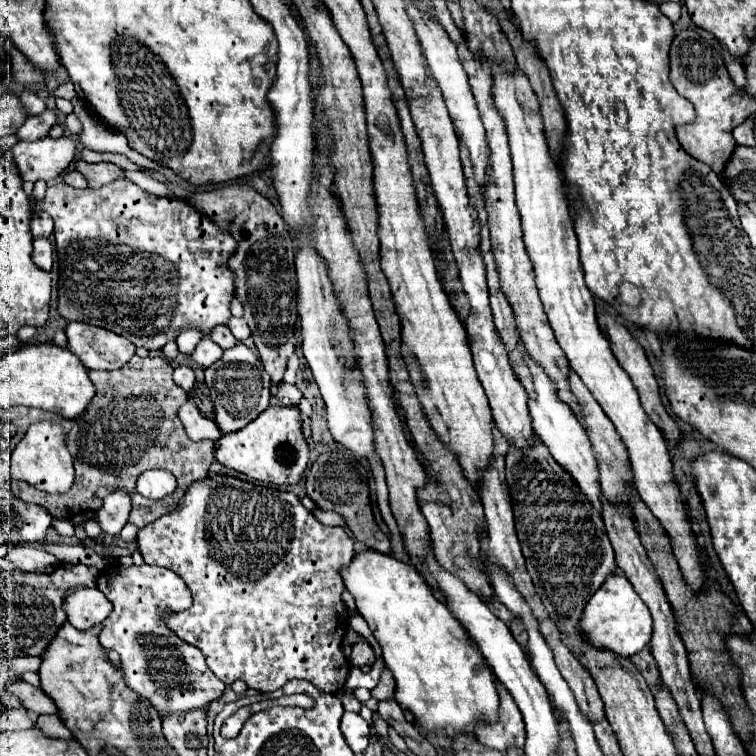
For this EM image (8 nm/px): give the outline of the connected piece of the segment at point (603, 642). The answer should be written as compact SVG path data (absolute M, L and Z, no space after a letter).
M610 575L586 603L584 615L580 617L580 631L584 631L596 647L608 647L608 651L616 651L616 655L628 659L650 641L652 617L630 581L624 575Z

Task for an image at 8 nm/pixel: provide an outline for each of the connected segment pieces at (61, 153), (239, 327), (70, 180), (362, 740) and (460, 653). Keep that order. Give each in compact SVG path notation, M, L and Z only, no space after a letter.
M68 135L60 139L44 137L36 141L18 141L12 147L22 181L54 181L76 157L76 141Z
M232 317L230 323L228 323L228 329L232 331L232 335L234 335L238 341L244 341L244 339L250 337L250 329L248 329L248 325L246 325L244 319L236 319L236 317Z
M76 169L64 173L64 183L68 183L70 187L76 187L76 189L84 189L84 187L86 187L84 175L82 175L80 171L76 171Z
M344 713L342 723L340 723L342 735L348 743L348 747L354 753L364 753L370 741L370 725L360 717L360 713Z
M364 549L352 557L352 563L344 567L342 581L356 601L358 613L370 625L376 641L382 647L384 663L396 679L396 701L402 709L414 713L416 721L426 731L444 733L464 733L476 727L478 715L482 715L484 725L492 725L498 719L498 693L492 679L492 671L486 665L480 649L468 637L458 619L448 611L444 603L436 599L422 575L414 565L402 563L392 555L380 551Z

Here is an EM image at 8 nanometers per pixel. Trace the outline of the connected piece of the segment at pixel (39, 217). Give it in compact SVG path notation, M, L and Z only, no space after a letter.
M32 213L30 227L32 227L34 237L50 237L52 235L52 219L50 219L50 215Z

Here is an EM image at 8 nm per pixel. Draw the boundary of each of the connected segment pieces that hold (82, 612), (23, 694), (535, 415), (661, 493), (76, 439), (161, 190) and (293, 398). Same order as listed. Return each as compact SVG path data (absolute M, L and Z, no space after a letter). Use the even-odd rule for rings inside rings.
M96 587L76 589L64 599L64 611L76 629L88 629L102 623L110 615L112 603Z
M16 679L16 681L8 683L6 691L14 693L22 701L22 705L28 707L28 711L34 711L38 715L56 713L56 705L52 703L52 699L48 695L44 695L40 689L36 689L30 683L22 681L22 679Z
M526 357L526 361L534 375L534 387L536 387L536 399L528 401L534 431L540 437L540 441L548 447L554 461L560 463L564 467L564 471L568 471L572 475L572 479L580 487L580 491L584 495L588 495L588 501L592 503L592 507L596 507L596 511L602 513L600 477L598 477L598 467L596 467L596 455L592 455L592 445L586 439L588 435L584 435L584 427L578 423L578 419L574 417L570 407L566 403L560 403L554 383L546 377L544 371L540 371L540 365L532 357Z
M500 63L492 65L494 77L494 101L500 109L500 115L506 121L510 151L514 163L514 183L516 183L516 205L522 215L524 243L526 251L534 263L536 285L540 291L540 299L544 311L548 315L550 327L556 335L558 345L564 349L570 367L580 375L582 383L594 395L598 405L604 409L608 419L614 423L616 431L624 439L630 463L634 471L634 483L640 499L652 507L652 513L660 523L664 523L664 531L672 535L672 547L676 547L676 561L680 563L680 571L684 571L684 579L692 583L692 587L700 587L700 579L704 579L704 571L696 567L696 537L690 527L690 511L682 499L680 487L672 473L672 461L668 455L666 439L662 431L648 419L644 409L640 407L640 397L628 377L628 373L618 365L610 351L610 343L600 333L596 323L594 295L584 283L584 273L580 267L578 255L578 239L574 233L574 221L568 213L568 201L564 193L564 183L560 169L552 161L546 145L546 135L542 127L538 99L528 83L528 77L516 69L516 73L508 73Z
M134 355L130 359L128 365L120 367L120 369L114 369L114 371L90 371L90 379L96 387L96 395L94 399L90 401L90 405L86 407L86 411L76 417L76 419L64 419L62 415L56 415L56 413L50 413L50 411L40 411L40 409L28 409L28 407L14 407L8 411L8 419L16 425L16 439L12 445L16 445L16 441L20 441L26 433L26 427L30 427L32 423L36 421L56 421L60 423L64 429L66 429L66 443L68 443L68 449L72 453L74 459L82 459L74 465L76 469L76 481L74 485L70 487L68 493L64 495L52 495L52 493L44 493L44 491L38 491L34 489L32 485L24 483L24 481L12 481L12 495L22 499L24 503L36 503L40 507L44 507L52 517L58 517L58 519L72 519L74 515L78 513L86 513L86 511L98 511L98 507L102 505L102 499L116 491L116 489L126 489L128 493L132 493L132 501L134 501L134 507L132 507L132 513L130 513L130 523L136 525L136 527L144 527L152 521L156 521L160 515L166 515L168 511L176 509L180 499L184 497L186 489L190 487L190 483L196 483L200 479L206 479L208 475L208 469L214 461L214 445L212 441L200 441L200 443L194 443L188 439L176 411L180 407L180 403L184 403L184 399L188 399L186 391L180 389L174 381L172 381L172 365L164 359L164 357L138 357ZM148 469L166 469L170 471L174 477L176 477L176 491L168 497L162 497L158 501L154 499L146 499L146 497L140 497L134 489L136 489L136 479L148 471Z
M128 171L126 173L126 179L130 179L132 183L136 183L140 188L154 195L174 197L173 193L165 184L147 177L144 173L140 173L140 171Z
M280 383L272 393L274 393L274 395L272 395L274 401L278 401L278 403L274 403L274 405L294 407L294 405L298 405L300 399L302 399L300 389L298 389L296 385L288 385L288 383Z

